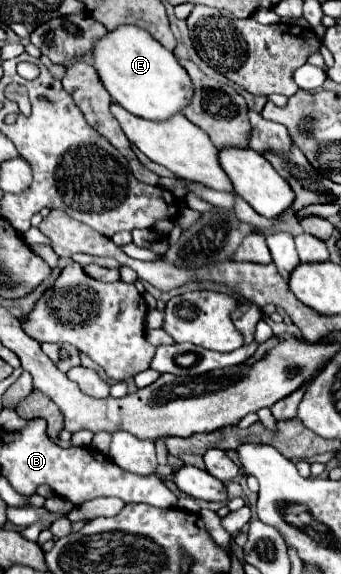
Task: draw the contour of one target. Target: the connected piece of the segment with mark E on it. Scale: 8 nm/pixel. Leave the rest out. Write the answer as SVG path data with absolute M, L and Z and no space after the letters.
M121 26L109 32L101 42L97 42L93 54L93 66L105 90L117 104L139 118L165 122L175 114L181 114L193 100L195 90L187 70L179 64L173 52L165 50L161 42L137 26Z

